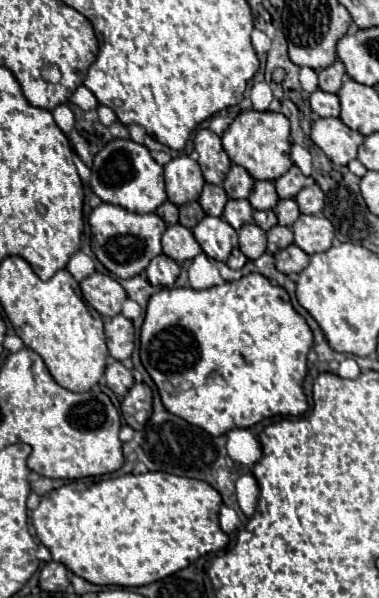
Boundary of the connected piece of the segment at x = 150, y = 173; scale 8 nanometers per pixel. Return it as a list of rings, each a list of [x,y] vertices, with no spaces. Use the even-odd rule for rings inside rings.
[[[115,139],[109,141],[93,159],[91,167],[91,189],[93,193],[113,205],[121,205],[127,211],[135,213],[151,213],[155,211],[165,199],[165,181],[163,181],[163,167],[151,157],[145,145],[139,145],[131,139]]]

